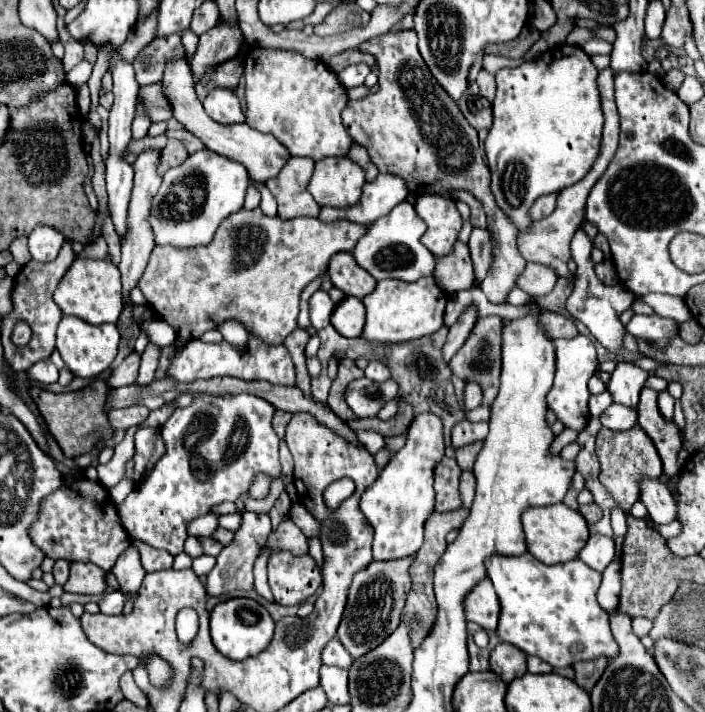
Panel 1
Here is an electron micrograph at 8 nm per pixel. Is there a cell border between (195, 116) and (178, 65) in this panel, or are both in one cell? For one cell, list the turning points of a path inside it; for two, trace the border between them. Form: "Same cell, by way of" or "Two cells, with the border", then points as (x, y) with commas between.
Same cell, by way of (179, 91)

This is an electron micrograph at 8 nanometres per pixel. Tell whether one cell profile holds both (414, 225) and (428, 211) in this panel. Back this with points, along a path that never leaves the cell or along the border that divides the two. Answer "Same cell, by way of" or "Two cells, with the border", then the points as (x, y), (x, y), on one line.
Two cells, with the border (414, 206), (416, 214), (427, 224), (426, 233), (421, 239), (422, 244), (429, 248), (430, 252), (437, 257)

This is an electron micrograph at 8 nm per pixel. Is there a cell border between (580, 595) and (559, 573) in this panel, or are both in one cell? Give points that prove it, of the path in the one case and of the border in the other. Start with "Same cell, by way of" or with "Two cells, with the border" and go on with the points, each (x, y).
Same cell, by way of (569, 584)

